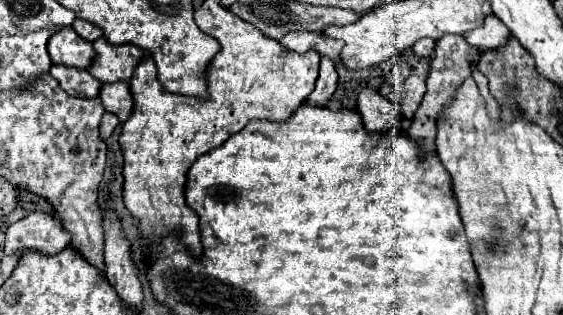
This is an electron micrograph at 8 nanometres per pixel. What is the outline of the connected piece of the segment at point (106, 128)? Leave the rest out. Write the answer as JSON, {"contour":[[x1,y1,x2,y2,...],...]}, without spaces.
{"contour":[[105,112,103,114,103,120,101,120,101,126,99,126,99,132,101,132,101,138,107,140,111,136,111,132,115,130,115,126,119,124,119,118,113,116,111,112]]}

